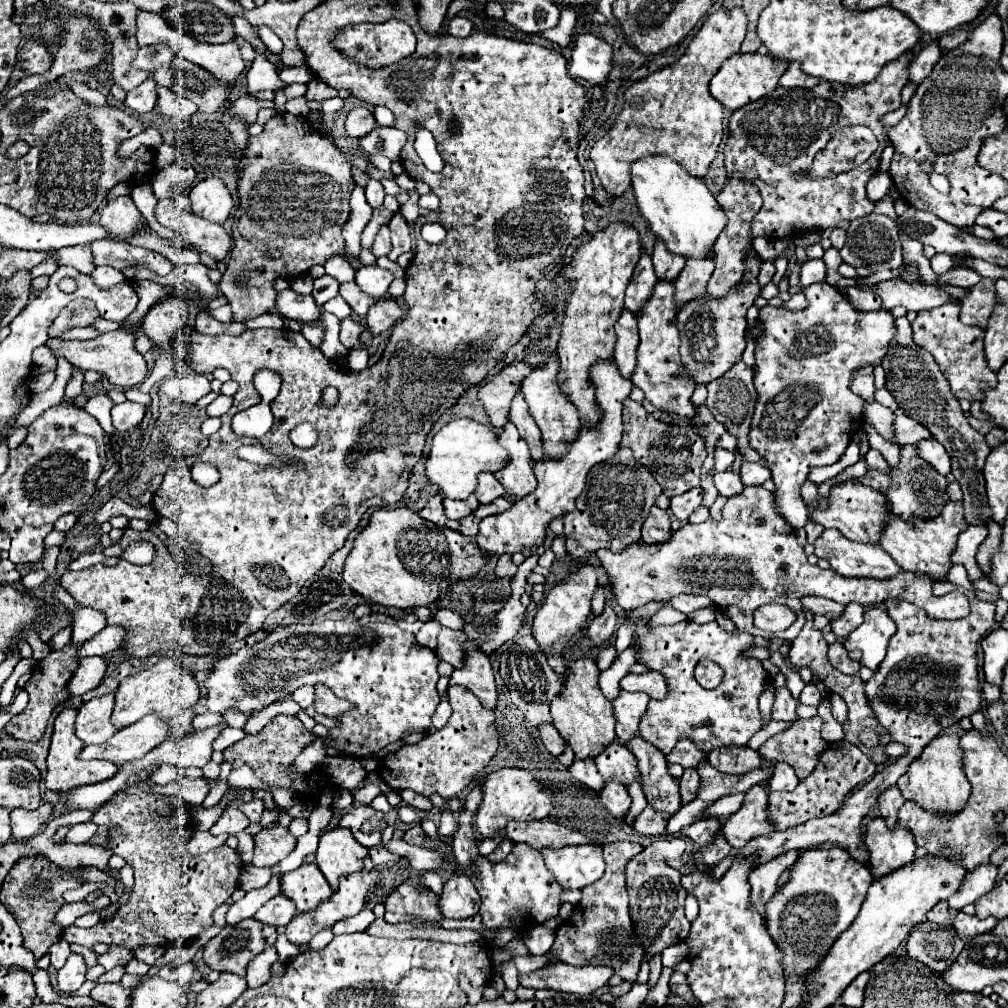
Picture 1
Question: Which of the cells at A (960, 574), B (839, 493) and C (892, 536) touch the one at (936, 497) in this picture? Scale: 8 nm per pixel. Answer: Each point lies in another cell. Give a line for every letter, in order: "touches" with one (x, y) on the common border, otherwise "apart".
A: apart
B: touches (874, 488)
C: touches (916, 517)

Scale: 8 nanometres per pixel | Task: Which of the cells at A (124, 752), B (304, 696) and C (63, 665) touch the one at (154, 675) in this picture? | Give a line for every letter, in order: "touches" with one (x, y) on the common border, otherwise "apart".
A: touches (146, 715)
B: apart
C: apart

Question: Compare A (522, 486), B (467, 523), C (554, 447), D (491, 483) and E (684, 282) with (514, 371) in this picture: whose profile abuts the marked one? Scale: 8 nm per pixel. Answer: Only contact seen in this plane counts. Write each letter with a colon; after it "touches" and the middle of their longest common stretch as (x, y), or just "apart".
A: touches (502, 425)
B: apart
C: touches (524, 377)
D: apart
E: apart

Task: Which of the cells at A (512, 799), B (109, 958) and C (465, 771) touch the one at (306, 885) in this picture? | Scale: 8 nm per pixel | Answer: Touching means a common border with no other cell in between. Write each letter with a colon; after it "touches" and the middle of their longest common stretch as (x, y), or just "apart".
A: apart
B: apart
C: apart

